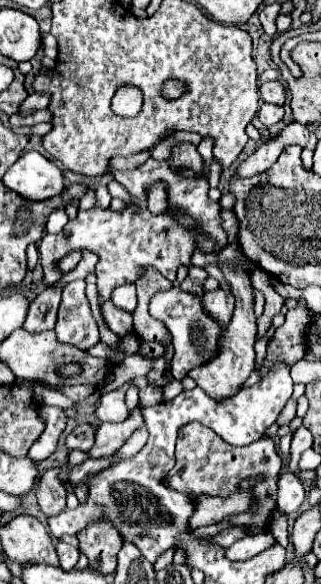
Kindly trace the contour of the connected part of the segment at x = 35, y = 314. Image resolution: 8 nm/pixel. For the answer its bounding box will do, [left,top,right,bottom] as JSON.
[23,282,63,332]

